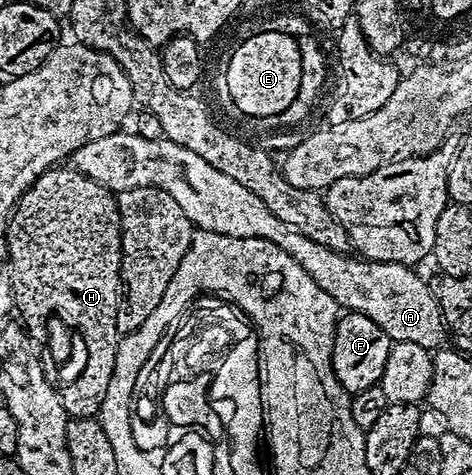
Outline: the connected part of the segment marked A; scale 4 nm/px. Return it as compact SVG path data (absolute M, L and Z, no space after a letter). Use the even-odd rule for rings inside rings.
M136 132L104 136L81 146L65 161L65 166L99 182L110 192L152 188L167 193L183 210L194 229L227 234L228 237L261 238L278 246L295 260L317 286L331 296L340 309L363 314L390 338L390 341L417 344L428 352L440 349L447 329L439 314L432 287L410 265L379 263L363 258L347 258L333 252L326 243L299 234L280 222L251 190L204 161L199 154L170 140L147 139Z

